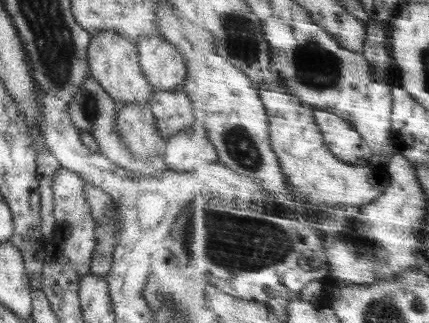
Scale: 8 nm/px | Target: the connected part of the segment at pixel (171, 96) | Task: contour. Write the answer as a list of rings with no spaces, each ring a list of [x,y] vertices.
[[[154,90],[148,105],[154,115],[154,126],[166,140],[197,122],[197,108],[192,108],[191,100],[181,90]]]

